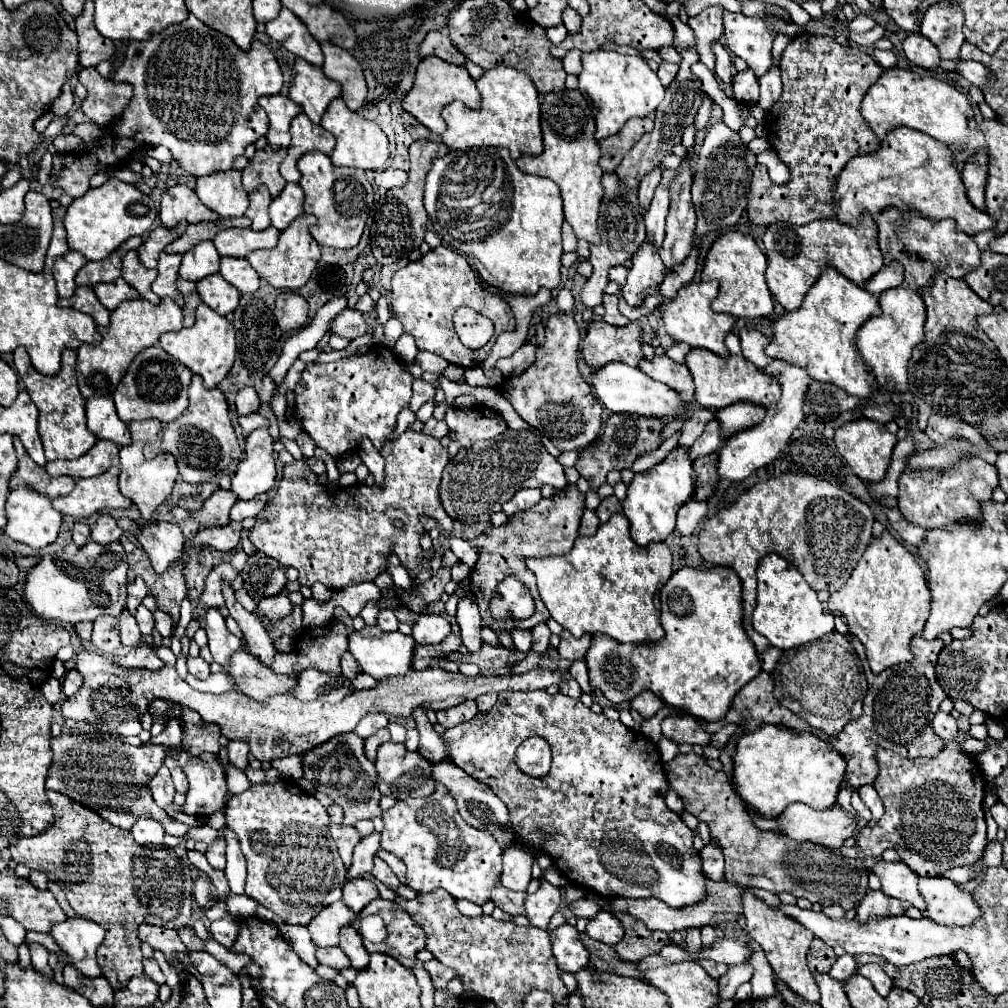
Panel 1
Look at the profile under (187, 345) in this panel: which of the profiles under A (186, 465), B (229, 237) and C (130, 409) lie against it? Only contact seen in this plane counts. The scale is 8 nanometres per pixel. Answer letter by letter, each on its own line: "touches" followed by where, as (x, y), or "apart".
A: touches (203, 383)
B: apart
C: touches (176, 359)

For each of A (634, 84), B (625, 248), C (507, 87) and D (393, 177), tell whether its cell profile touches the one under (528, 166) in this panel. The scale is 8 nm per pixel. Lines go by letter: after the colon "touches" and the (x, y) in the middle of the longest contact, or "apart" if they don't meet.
A: touches (593, 115)
B: touches (599, 211)
C: touches (539, 112)
D: apart

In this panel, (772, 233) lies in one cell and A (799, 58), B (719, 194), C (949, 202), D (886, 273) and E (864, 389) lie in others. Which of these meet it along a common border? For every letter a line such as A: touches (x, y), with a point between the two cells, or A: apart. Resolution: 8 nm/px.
A: touches (800, 224)
B: apart
C: touches (858, 220)
D: touches (871, 275)
E: touches (819, 277)

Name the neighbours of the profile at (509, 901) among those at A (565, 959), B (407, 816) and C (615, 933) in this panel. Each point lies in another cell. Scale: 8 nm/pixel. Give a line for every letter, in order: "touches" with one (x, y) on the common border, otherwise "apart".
A: apart
B: touches (492, 888)
C: apart

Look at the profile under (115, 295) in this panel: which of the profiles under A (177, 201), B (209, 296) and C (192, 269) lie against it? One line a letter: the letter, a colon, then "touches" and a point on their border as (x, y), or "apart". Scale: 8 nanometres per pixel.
A: apart
B: apart
C: apart

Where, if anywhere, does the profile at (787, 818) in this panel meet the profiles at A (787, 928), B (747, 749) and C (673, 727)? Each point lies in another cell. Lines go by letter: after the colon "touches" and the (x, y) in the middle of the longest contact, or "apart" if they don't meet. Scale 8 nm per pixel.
A: apart
B: touches (806, 805)
C: apart

